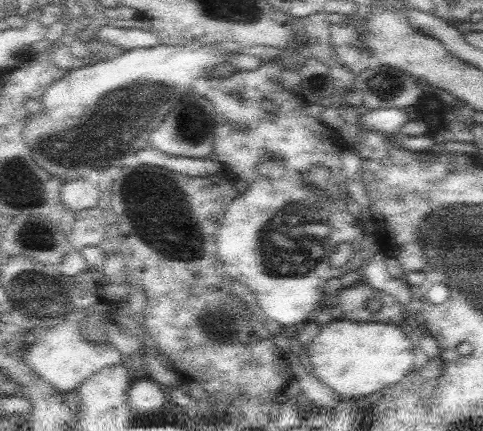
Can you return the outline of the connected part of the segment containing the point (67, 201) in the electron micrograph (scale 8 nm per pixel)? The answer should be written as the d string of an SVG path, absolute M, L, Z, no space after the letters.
M74 179L74 181L68 181L68 183L64 181L62 187L60 187L62 205L68 211L74 211L74 213L96 207L100 197L102 197L102 193L98 191L98 185L90 183L88 179Z

